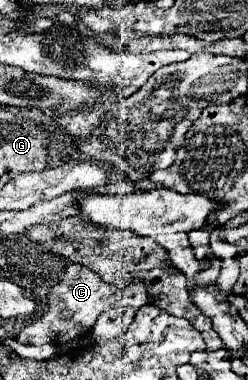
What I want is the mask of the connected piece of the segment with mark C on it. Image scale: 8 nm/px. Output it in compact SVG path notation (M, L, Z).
M70 263L66 265L60 281L54 283L48 293L48 311L34 323L26 325L16 339L18 343L24 345L44 345L44 343L58 345L78 335L84 335L92 329L98 315L108 311L118 301L118 297L120 297L120 289L116 285L104 283L98 273L90 271L80 263Z

